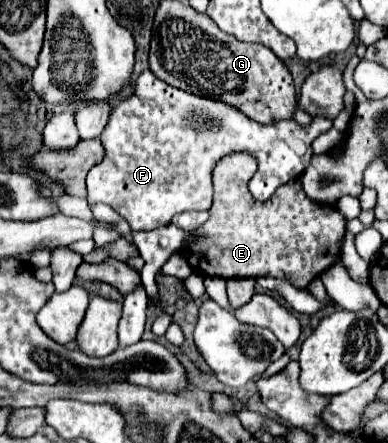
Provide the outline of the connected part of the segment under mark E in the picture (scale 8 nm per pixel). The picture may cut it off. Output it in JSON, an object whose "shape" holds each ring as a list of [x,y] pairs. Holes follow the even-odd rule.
{"shape":[[[228,153],[214,165],[214,201],[210,219],[190,233],[184,255],[188,257],[194,273],[202,277],[282,277],[290,279],[296,287],[306,287],[312,279],[330,269],[342,251],[342,237],[346,219],[336,207],[310,201],[302,193],[302,181],[286,185],[286,201],[278,195],[268,201],[254,201],[248,191],[248,181],[256,173],[258,161],[252,153]],[[202,259],[208,265],[202,267]]]}

